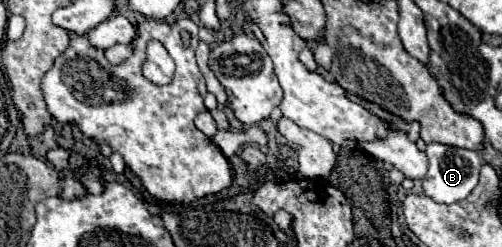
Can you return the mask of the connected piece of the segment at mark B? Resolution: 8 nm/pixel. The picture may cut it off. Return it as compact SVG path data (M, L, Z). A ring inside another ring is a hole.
M428 144L426 146L426 156L428 156L428 172L420 180L420 188L422 188L422 194L432 198L434 202L444 202L444 204L460 202L478 184L480 166L484 162L480 152L466 150L466 148L456 148L456 146L446 146L446 144Z

